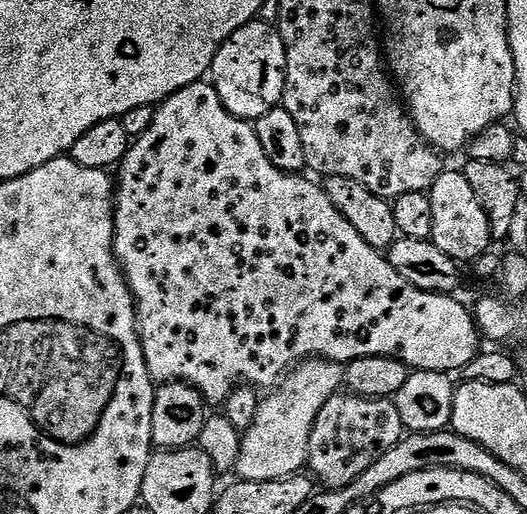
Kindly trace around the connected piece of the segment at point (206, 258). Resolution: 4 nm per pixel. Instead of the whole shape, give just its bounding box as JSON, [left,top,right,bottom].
[113,79,483,406]

